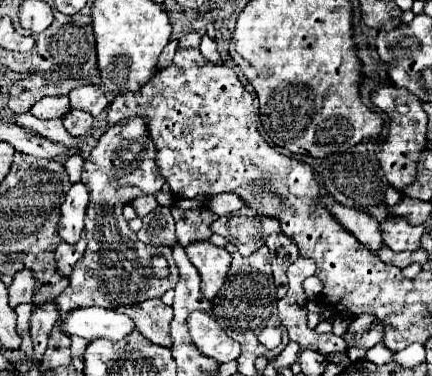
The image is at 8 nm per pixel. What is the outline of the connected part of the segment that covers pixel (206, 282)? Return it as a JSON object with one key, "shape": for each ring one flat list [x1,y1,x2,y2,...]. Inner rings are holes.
{"shape":[[200,241,188,245,186,255,202,277,202,295,212,301,224,285,226,273,230,269,230,253,222,247,212,245,210,241]]}

